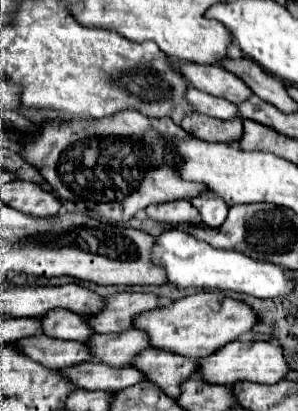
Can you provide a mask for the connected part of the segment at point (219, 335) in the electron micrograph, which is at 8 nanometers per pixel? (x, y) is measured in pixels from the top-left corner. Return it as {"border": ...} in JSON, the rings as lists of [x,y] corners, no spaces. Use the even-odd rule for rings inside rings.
{"border":[[[199,291],[199,293],[187,295],[183,299],[177,299],[177,301],[169,303],[167,307],[157,307],[157,309],[151,309],[149,313],[139,313],[139,317],[133,319],[133,327],[145,329],[149,333],[149,341],[153,341],[151,347],[169,349],[171,353],[181,353],[181,355],[193,357],[193,359],[215,353],[229,341],[235,341],[235,337],[239,337],[241,333],[249,333],[255,323],[257,323],[257,315],[253,313],[253,309],[249,309],[245,303],[241,303],[237,299],[217,293],[217,291]]]}

